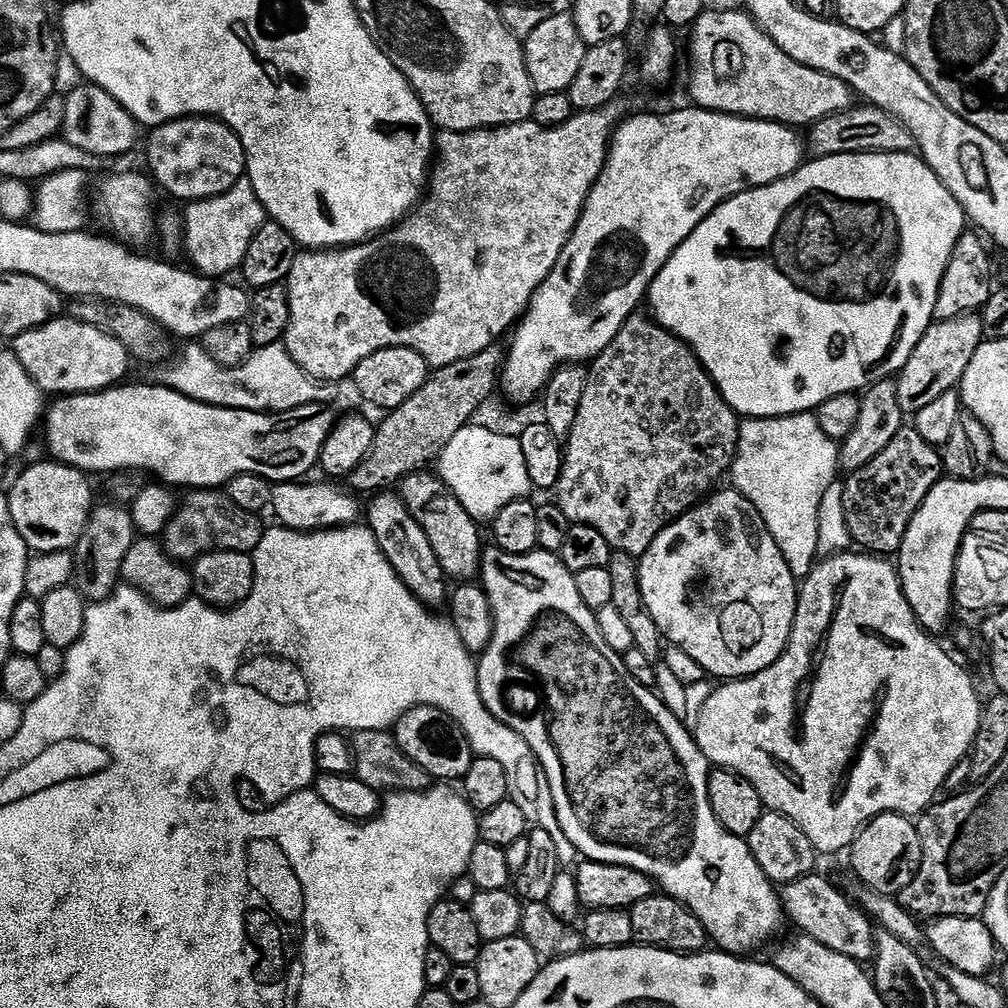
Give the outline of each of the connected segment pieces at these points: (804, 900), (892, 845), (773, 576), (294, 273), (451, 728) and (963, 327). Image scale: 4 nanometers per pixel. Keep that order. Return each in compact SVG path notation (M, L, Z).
M821 874L803 876L783 885L782 896L786 901L787 911L796 919L801 933L818 942L822 946L830 946L830 950L838 950L838 954L846 954L846 958L854 958L861 962L868 962L876 954L877 929L874 927L872 916L858 903L855 904L848 896L843 896L826 877Z
M887 812L884 816L875 816L856 836L850 855L853 870L869 884L869 889L896 898L907 893L910 882L914 882L920 873L924 861L924 843L919 827L909 817Z
M717 490L708 499L700 501L696 507L679 516L676 521L662 530L658 538L654 538L650 550L644 553L639 561L639 572L645 606L663 632L663 639L669 645L681 648L686 654L690 654L690 658L694 658L694 662L698 662L698 666L702 666L709 677L721 676L719 679L724 682L743 680L746 676L753 676L769 668L786 650L796 621L798 577L790 570L788 560L780 549L780 543L776 541L774 534L770 534L766 522L760 517L760 511L742 493L735 490L729 492Z
M609 106L599 110L584 110L579 114L567 120L563 126L559 128L547 128L545 124L535 122L525 122L523 124L504 124L501 128L480 128L477 132L446 132L441 131L438 136L438 161L434 166L434 177L430 182L430 193L427 195L426 201L415 209L406 219L402 220L395 228L389 228L387 232L379 233L372 237L371 240L364 241L363 244L349 244L346 248L330 248L327 250L304 250L299 253L294 262L294 266L290 270L286 287L288 289L290 320L289 327L286 333L286 345L289 354L296 360L298 365L319 382L335 382L334 380L344 380L353 375L356 367L362 362L362 358L370 358L370 354L374 354L378 350L386 350L387 348L413 348L418 350L418 354L422 354L428 359L429 365L433 369L450 366L454 362L462 362L463 359L470 358L472 355L478 354L480 351L486 350L488 347L495 345L500 339L499 336L504 331L511 329L528 311L528 304L531 303L540 287L547 282L548 276L555 272L560 257L565 255L568 247L568 241L572 239L572 232L580 222L580 216L584 213L585 205L588 203L588 196L592 192L597 180L604 173L604 165L608 163L608 154L610 145L614 135L614 129L617 127L618 119L616 120L615 107Z
M412 708L394 725L394 735L398 746L402 746L406 755L418 762L418 766L422 766L422 770L426 770L437 781L460 782L471 770L474 759L472 742L460 723L450 718L450 714L446 714L441 708Z
M976 314L933 323L897 379L899 404L905 413L920 412L935 399L953 391L963 381L970 360L985 339L983 319Z

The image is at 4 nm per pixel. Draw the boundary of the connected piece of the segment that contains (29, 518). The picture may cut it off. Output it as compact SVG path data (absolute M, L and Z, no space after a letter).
M32 464L7 493L12 520L33 553L66 552L75 549L80 535L88 527L94 501L89 477L68 464Z

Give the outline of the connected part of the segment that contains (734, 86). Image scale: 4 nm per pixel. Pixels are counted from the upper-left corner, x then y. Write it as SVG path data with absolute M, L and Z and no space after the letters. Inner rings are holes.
M741 10L741 12L704 12L697 18L696 29L692 32L692 96L696 99L693 100L695 107L704 108L707 112L725 112L731 116L749 116L751 120L773 120L779 124L789 126L815 125L817 120L833 116L835 112L845 112L848 108L853 107L854 104L854 100L852 100L854 99L854 93L846 82L842 82L825 72L819 72L794 62L794 58L790 58L790 54L782 51L771 37L764 32L763 28L752 19L751 15L744 10Z

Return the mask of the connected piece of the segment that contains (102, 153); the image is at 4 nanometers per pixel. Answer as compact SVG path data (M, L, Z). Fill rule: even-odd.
M91 82L81 85L81 88L74 89L66 96L62 138L71 146L84 150L86 154L101 158L126 155L140 136L141 129L136 120L104 88Z

